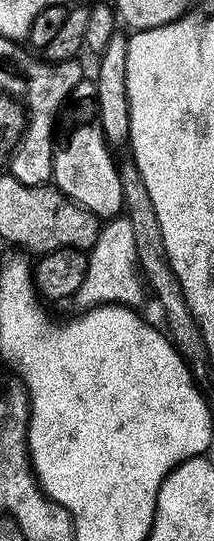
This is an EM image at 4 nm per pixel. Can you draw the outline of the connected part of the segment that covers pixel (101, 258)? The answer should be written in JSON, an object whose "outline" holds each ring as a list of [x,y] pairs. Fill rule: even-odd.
{"outline":[[[125,215],[110,218],[100,228],[99,237],[95,246],[86,254],[85,262],[87,270],[84,273],[84,281],[73,296],[73,301],[80,305],[80,310],[93,309],[96,305],[139,307],[143,301],[145,285],[135,259],[133,227],[129,227],[129,219]]]}

